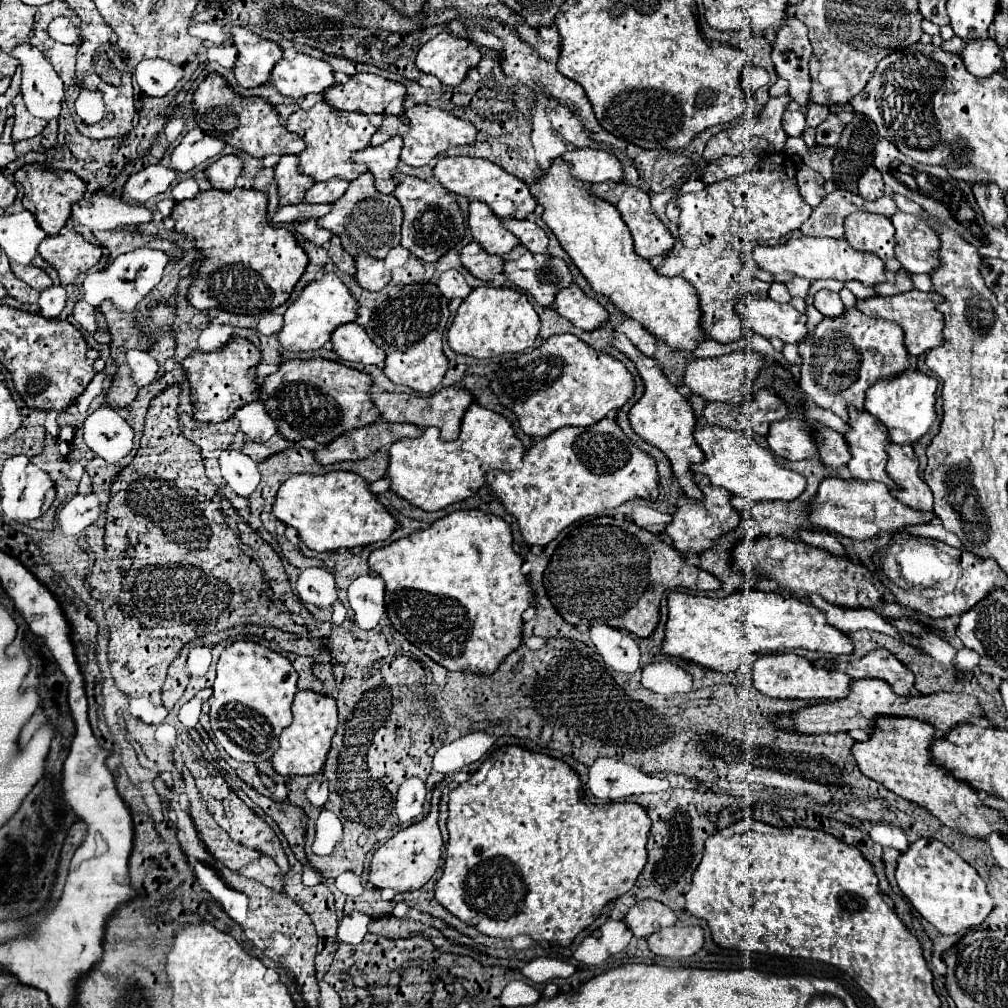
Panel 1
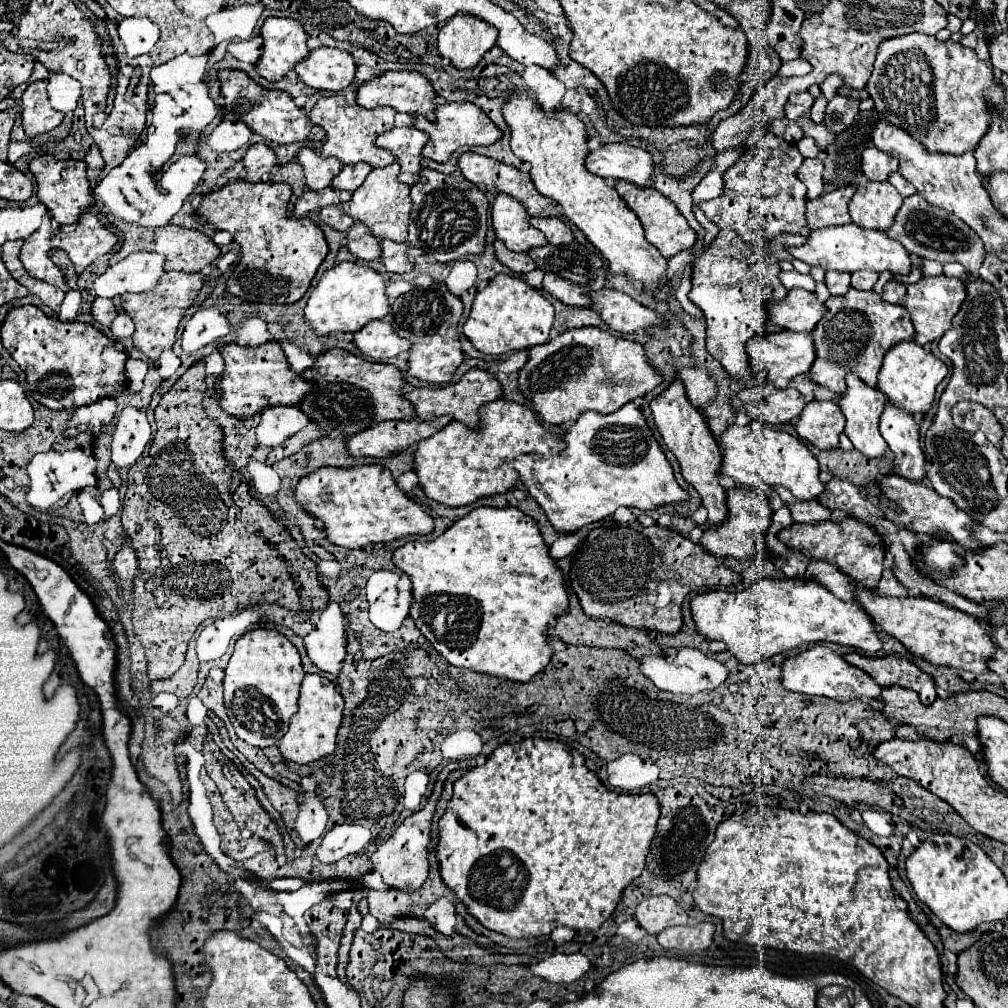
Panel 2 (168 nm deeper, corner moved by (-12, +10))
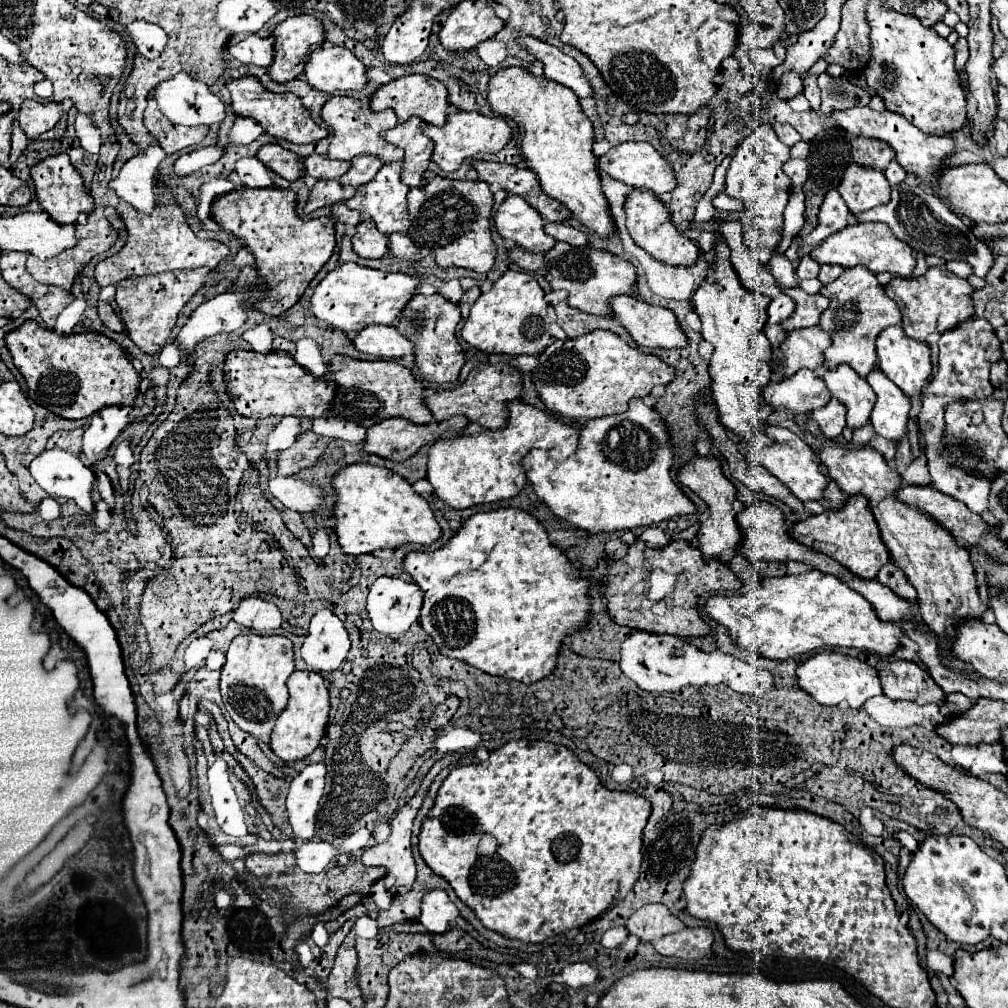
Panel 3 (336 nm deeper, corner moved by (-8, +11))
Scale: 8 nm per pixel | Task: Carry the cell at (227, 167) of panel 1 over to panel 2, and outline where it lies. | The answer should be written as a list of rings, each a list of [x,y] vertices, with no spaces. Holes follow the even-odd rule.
[[[255,143],[247,149],[241,163],[245,165],[245,181],[257,183],[263,173],[273,171],[273,167],[277,165],[277,157],[265,143]]]

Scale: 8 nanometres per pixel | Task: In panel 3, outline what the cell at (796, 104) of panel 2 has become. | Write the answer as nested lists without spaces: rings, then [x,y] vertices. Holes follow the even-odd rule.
[[[793,70],[785,72],[785,74],[777,80],[777,96],[779,96],[781,100],[793,98],[793,96],[797,96],[801,90],[803,90],[801,76],[799,76],[799,74],[795,74]]]

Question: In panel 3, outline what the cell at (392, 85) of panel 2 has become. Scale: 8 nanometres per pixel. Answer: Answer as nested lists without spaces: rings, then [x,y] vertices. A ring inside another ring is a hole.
[[[409,74],[409,76],[403,76],[403,78],[397,78],[393,80],[391,84],[385,84],[381,86],[373,98],[371,98],[371,110],[379,112],[379,110],[385,110],[385,108],[391,108],[395,110],[397,118],[403,122],[403,120],[409,120],[411,116],[419,116],[423,118],[427,124],[433,124],[433,126],[443,126],[447,122],[447,108],[449,108],[449,100],[447,100],[449,92],[445,88],[443,82],[439,80],[433,80],[433,78],[425,78],[425,76],[419,76],[419,74]]]

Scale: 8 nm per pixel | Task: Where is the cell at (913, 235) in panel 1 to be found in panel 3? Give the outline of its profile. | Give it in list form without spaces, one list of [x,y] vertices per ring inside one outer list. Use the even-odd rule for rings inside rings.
[[[907,174],[907,178],[891,190],[891,200],[887,204],[881,204],[873,210],[857,212],[851,216],[855,222],[885,222],[891,226],[893,234],[899,240],[907,242],[913,250],[925,252],[925,254],[935,254],[945,260],[965,260],[973,266],[973,270],[979,278],[981,278],[981,274],[987,276],[989,268],[995,262],[995,256],[991,254],[991,250],[983,242],[977,242],[977,238],[973,238],[973,232],[971,232],[971,226],[967,220],[963,220],[955,212],[951,212],[951,208],[939,196],[925,192],[925,190],[929,190],[929,188],[917,176]]]

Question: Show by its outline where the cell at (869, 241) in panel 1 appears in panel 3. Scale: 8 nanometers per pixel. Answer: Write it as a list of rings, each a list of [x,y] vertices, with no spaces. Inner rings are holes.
[[[849,162],[841,176],[839,194],[851,212],[863,212],[889,200],[889,182],[881,170]]]

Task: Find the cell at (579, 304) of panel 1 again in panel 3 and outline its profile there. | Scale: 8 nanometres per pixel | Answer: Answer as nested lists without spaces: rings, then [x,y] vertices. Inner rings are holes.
[[[617,296],[611,302],[615,318],[625,326],[631,338],[645,348],[685,348],[687,336],[675,314],[661,306],[651,306],[633,296]]]

